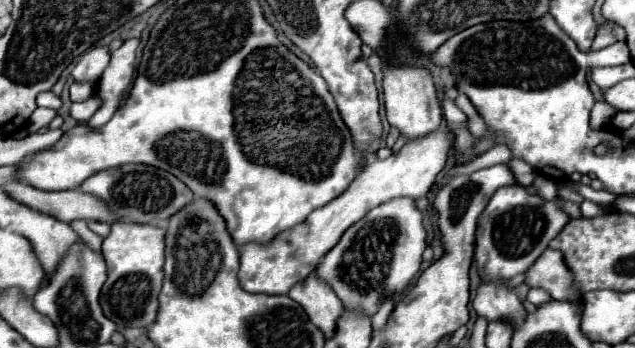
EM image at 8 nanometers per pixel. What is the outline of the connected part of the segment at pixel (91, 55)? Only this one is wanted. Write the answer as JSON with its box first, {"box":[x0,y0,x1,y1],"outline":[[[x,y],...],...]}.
{"box":[72,46,110,80],"outline":[[[96,46],[82,54],[78,64],[72,70],[74,80],[98,80],[98,76],[104,72],[104,68],[110,62],[110,48],[108,46]]]}

